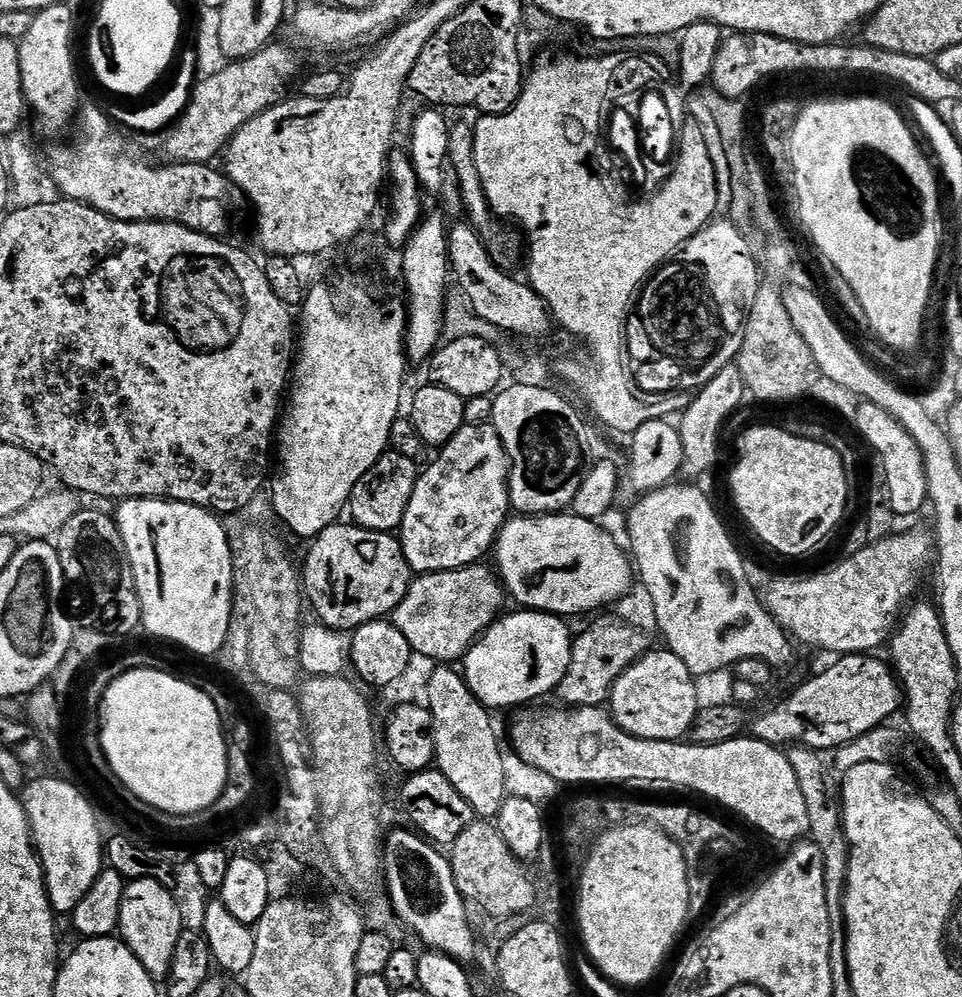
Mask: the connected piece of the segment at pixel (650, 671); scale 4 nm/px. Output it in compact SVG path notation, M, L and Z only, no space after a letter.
M649 650L638 662L634 662L614 682L610 697L610 715L616 724L626 734L637 736L643 740L678 740L683 741L689 735L691 724L695 720L696 713L702 707L700 696L696 693L697 681L692 672L686 670L686 662L678 658L673 652L661 650Z

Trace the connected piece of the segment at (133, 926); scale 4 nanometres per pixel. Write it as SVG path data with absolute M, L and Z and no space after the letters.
M150 878L125 883L118 936L134 954L134 958L142 962L146 974L150 974L153 980L167 981L179 936L184 930L180 904L169 885Z

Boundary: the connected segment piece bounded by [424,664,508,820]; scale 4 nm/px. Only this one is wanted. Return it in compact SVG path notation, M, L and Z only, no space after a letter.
M439 665L430 676L426 684L426 707L432 716L432 732L435 734L435 765L437 771L450 781L458 790L462 798L466 798L471 804L473 813L479 819L494 820L499 814L503 802L507 798L505 788L505 770L507 761L500 752L500 744L490 718L489 709L484 707L479 699L470 690L463 675L452 666Z

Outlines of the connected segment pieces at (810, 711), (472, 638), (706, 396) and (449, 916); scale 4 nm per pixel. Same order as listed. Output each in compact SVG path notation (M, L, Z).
M844 654L836 660L821 676L812 676L801 688L792 692L788 705L780 704L760 717L753 719L750 732L755 739L777 746L803 746L816 753L828 754L833 750L862 738L868 731L887 725L888 720L902 708L902 689L891 663L879 660L876 654Z
M477 562L449 572L420 574L413 579L406 598L402 598L400 605L393 610L390 620L402 632L417 657L425 656L428 660L436 660L434 662L459 661L476 643L477 638L495 620L500 619L502 615L500 607L503 606L504 600L506 601L506 589L499 575L491 567L488 569L483 568L484 566L483 563Z
M731 363L718 370L718 374L714 374L714 378L710 378L710 382L689 399L688 408L683 411L678 420L684 451L682 472L685 477L700 476L715 466L716 451L720 448L720 431L723 430L728 415L743 402L744 396L746 397L744 379L739 367Z
M415 831L387 833L382 844L382 871L384 882L392 899L393 909L399 916L407 931L414 937L420 936L425 949L433 952L444 952L450 958L461 962L475 961L478 940L472 937L472 928L468 925L469 905L464 895L458 890L452 873L452 862L444 856L439 847L433 846L425 837Z

